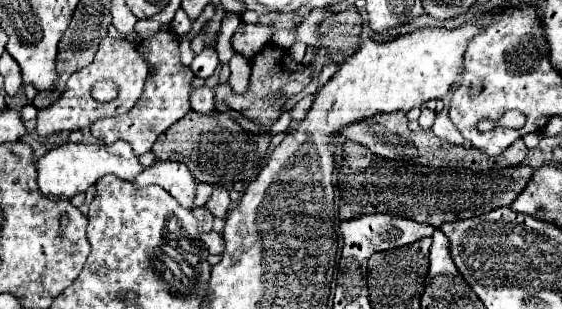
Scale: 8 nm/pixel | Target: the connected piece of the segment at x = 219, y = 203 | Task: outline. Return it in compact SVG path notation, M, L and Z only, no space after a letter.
M215 187L213 189L213 195L209 197L207 201L207 209L215 215L215 217L221 217L225 219L229 209L231 209L231 199L229 199L229 193L225 187Z

